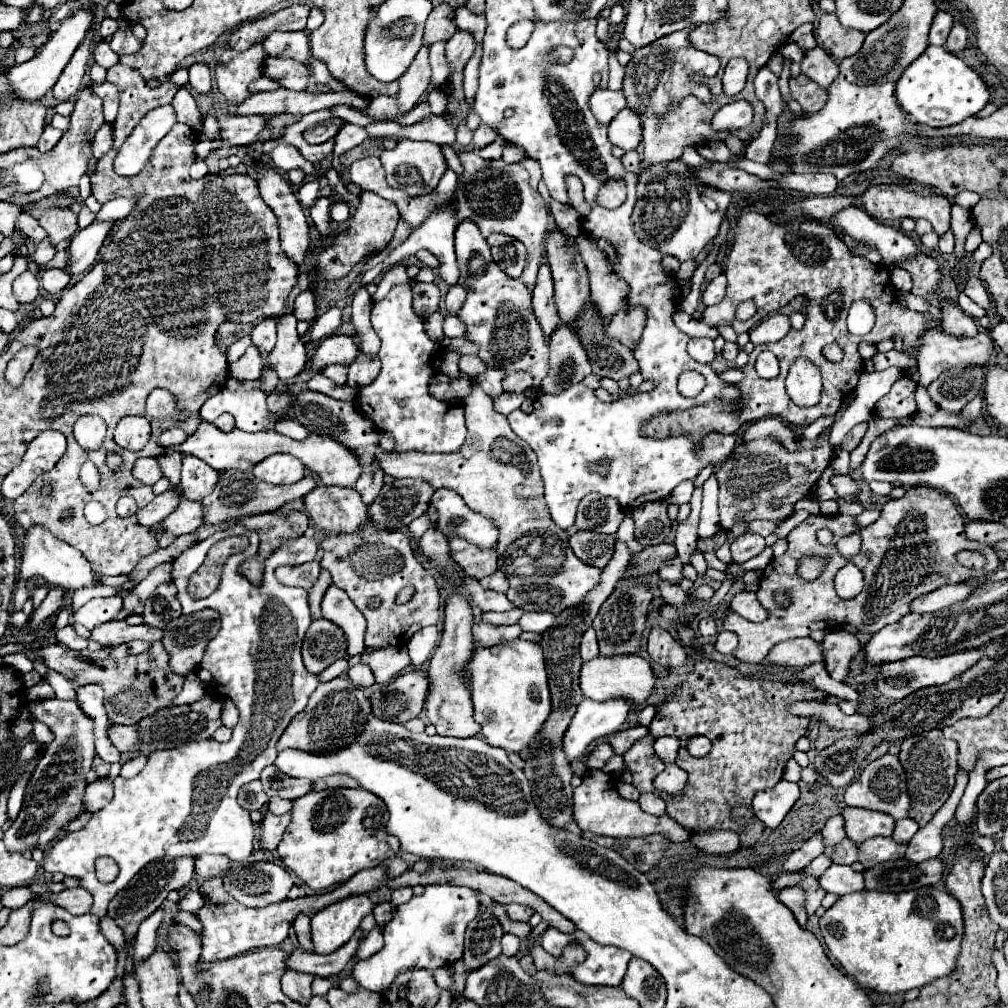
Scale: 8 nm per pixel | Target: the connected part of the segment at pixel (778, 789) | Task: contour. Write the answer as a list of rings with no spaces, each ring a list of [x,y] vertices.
[[[779,781],[775,787],[761,791],[753,797],[753,811],[759,821],[769,829],[777,829],[793,803],[799,799],[799,787],[791,781]]]

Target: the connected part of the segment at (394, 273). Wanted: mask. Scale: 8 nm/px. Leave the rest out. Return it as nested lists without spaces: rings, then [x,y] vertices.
[[[403,263],[393,265],[391,269],[387,269],[387,271],[383,273],[383,277],[381,277],[381,281],[379,281],[379,287],[377,287],[375,295],[373,295],[373,301],[381,301],[381,297],[385,297],[391,287],[395,287],[395,285],[405,285],[405,283],[409,283],[409,281],[411,281],[411,279],[409,279],[407,273],[405,273],[405,265],[403,265]]]

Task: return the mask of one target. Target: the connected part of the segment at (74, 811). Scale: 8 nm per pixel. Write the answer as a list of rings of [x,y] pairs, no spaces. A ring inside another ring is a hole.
[[[57,697],[49,701],[39,701],[35,707],[31,707],[31,715],[45,723],[55,739],[45,745],[45,751],[39,757],[39,763],[29,779],[21,813],[3,835],[3,843],[11,853],[25,853],[25,849],[47,847],[59,837],[59,831],[63,831],[75,817],[85,811],[85,775],[91,771],[91,763],[95,757],[95,723],[81,711],[77,701],[65,701]]]

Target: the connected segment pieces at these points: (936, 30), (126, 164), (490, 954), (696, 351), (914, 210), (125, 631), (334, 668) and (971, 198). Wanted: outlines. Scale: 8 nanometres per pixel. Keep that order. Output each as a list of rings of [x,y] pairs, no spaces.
[[[939,11],[935,15],[933,25],[931,25],[931,31],[929,31],[929,45],[945,45],[951,27],[953,27],[951,15],[945,13],[945,11]]]
[[[173,105],[151,109],[119,149],[115,157],[115,171],[127,177],[137,175],[149,163],[155,145],[173,129],[175,123],[177,117]]]
[[[489,911],[479,913],[465,931],[465,967],[471,971],[473,967],[481,967],[481,963],[489,963],[501,953],[499,939],[503,935],[501,923]]]
[[[689,339],[687,353],[699,363],[711,363],[715,357],[713,341],[711,339]]]
[[[871,185],[867,191],[861,193],[861,203],[863,203],[863,209],[877,221],[893,221],[893,219],[903,219],[903,217],[927,219],[939,235],[943,235],[951,225],[949,223],[951,221],[951,201],[949,199],[941,195],[921,197],[921,195],[905,191],[901,185]]]
[[[109,621],[109,623],[103,623],[101,627],[95,627],[91,631],[91,639],[103,647],[121,645],[121,643],[127,643],[133,639],[161,641],[161,637],[163,637],[163,631],[157,627],[151,627],[147,623],[127,625],[125,621]]]
[[[349,655],[337,659],[331,667],[327,667],[327,669],[319,675],[319,679],[321,679],[321,681],[329,681],[329,679],[333,679],[333,677],[339,677],[339,675],[341,675],[343,671],[347,671],[347,669],[349,669]]]
[[[961,191],[959,195],[955,195],[955,199],[953,199],[953,203],[955,205],[959,205],[959,207],[967,207],[967,209],[971,209],[971,207],[975,207],[977,203],[979,203],[979,195],[977,193],[971,193],[971,191]]]

